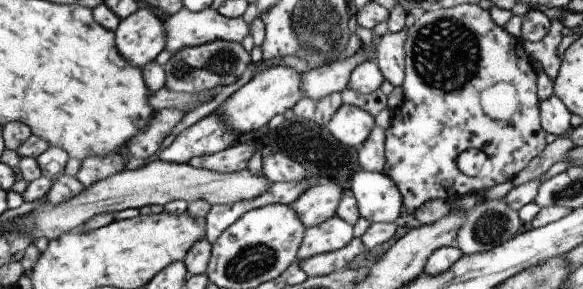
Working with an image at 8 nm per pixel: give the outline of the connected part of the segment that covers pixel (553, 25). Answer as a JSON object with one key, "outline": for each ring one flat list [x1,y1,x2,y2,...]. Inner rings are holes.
{"outline":[[558,19,550,21,550,27,547,34,541,40,535,42,521,41,524,51,530,58,536,59,541,63,542,70,549,78,551,84,555,80,560,65,560,58,557,56,557,45,561,39,559,31,562,24]]}

